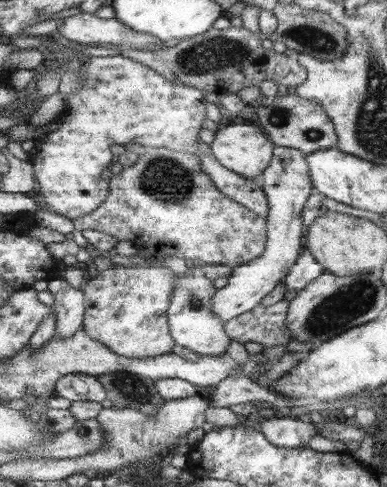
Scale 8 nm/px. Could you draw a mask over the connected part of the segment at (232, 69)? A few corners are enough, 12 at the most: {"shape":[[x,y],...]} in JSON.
{"shape":[[247,28],[122,49],[175,84],[237,94],[308,70]]}

